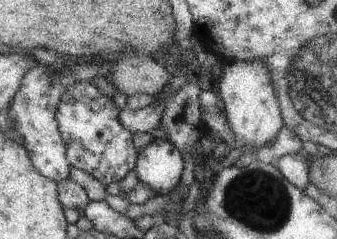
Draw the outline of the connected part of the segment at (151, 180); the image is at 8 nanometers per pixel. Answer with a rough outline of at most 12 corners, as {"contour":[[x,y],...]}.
{"contour":[[163,138],[136,151],[137,182],[166,194],[180,183],[182,153]]}

